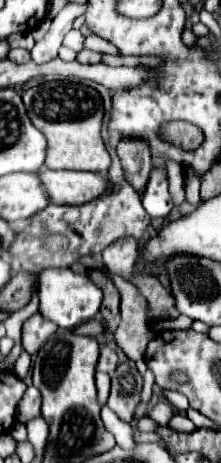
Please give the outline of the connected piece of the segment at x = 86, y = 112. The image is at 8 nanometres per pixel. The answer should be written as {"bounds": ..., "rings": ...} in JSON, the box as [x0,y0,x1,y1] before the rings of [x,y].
{"bounds":[22,80,110,172],"rings":[[[68,80],[44,82],[34,88],[22,90],[22,100],[28,110],[30,122],[44,134],[46,146],[46,168],[50,170],[86,170],[86,172],[106,172],[110,166],[110,156],[104,150],[100,138],[102,124],[102,98],[100,94],[84,84],[74,84]]]}

